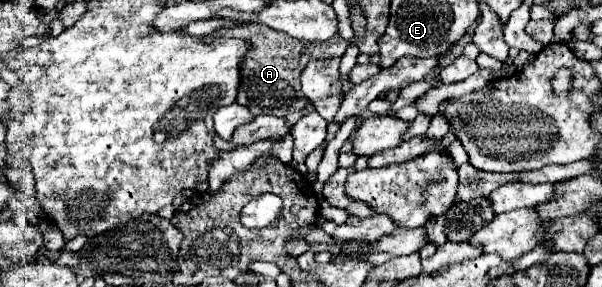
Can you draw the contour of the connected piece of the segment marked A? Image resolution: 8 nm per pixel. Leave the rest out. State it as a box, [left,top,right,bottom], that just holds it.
[202,24,348,116]

